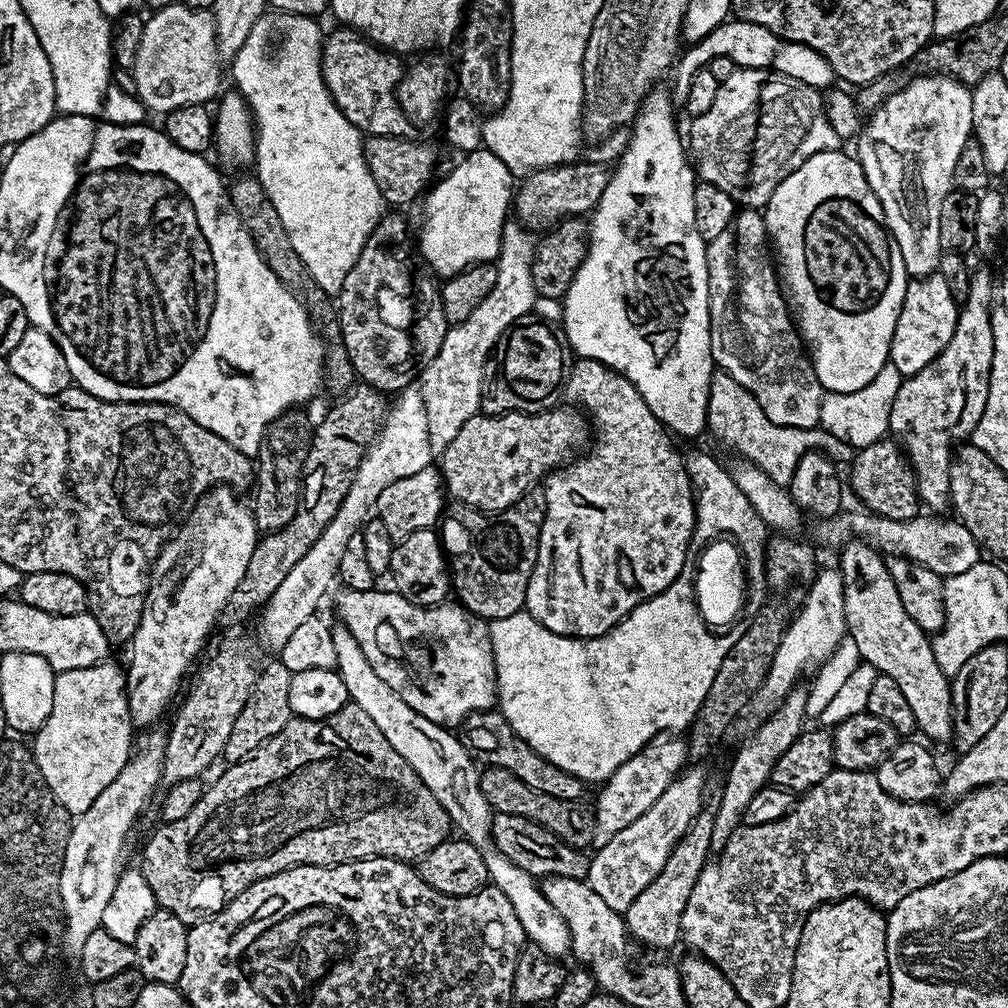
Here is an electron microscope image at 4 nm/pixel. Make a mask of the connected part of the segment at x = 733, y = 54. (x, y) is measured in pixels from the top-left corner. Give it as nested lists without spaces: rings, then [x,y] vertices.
[[[739,18],[732,19],[720,23],[722,25],[710,31],[702,40],[692,45],[685,54],[683,51],[683,54],[679,57],[674,68],[676,78],[674,80],[674,94],[672,94],[677,103],[679,101],[680,104],[687,103],[690,82],[693,80],[694,74],[711,64],[714,58],[722,56],[730,58],[739,68],[772,69],[795,83],[810,85],[817,90],[829,89],[835,83],[836,75],[833,67],[817,51],[810,50],[809,47],[802,46],[800,43],[792,43],[789,40],[782,39],[760,23]]]

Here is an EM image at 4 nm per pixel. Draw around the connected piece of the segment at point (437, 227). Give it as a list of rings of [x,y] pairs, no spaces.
[[[481,146],[481,148],[479,148],[478,150],[474,150],[473,152],[467,153],[467,155],[465,155],[461,160],[464,161],[462,161],[461,164],[458,165],[457,168],[454,169],[453,172],[449,174],[448,180],[442,181],[441,184],[438,185],[437,188],[434,189],[432,193],[430,193],[431,191],[429,191],[427,195],[423,197],[423,200],[425,199],[424,200],[424,256],[428,260],[433,260],[433,262],[436,263],[437,266],[440,268],[452,268],[448,270],[463,270],[477,262],[483,261],[485,259],[484,252],[492,252],[492,254],[499,253],[500,243],[502,242],[502,238],[504,237],[504,226],[505,224],[509,223],[510,220],[510,216],[508,216],[508,210],[510,214],[510,209],[513,207],[514,204],[514,189],[512,190],[512,179],[514,179],[514,173],[511,168],[508,168],[506,166],[506,162],[502,162],[502,158],[498,158],[495,154],[491,152],[490,149]]]

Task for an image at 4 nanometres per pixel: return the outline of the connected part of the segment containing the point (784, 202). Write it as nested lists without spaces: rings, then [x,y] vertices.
[[[844,150],[819,152],[810,158],[806,158],[806,162],[802,162],[802,166],[798,166],[798,170],[794,170],[785,180],[781,180],[777,184],[776,189],[772,191],[767,204],[762,209],[762,215],[768,231],[768,239],[774,249],[774,264],[778,269],[778,279],[784,299],[788,302],[791,315],[794,317],[795,327],[810,353],[810,359],[816,371],[815,383],[820,383],[821,385],[817,385],[825,393],[850,394],[854,390],[862,390],[862,386],[866,386],[866,382],[874,382],[874,374],[878,374],[878,370],[882,370],[882,366],[889,363],[892,351],[892,335],[896,329],[898,314],[908,289],[910,277],[902,262],[902,250],[898,250],[898,246],[892,240],[892,234],[889,232],[887,224],[884,223],[882,206],[878,202],[874,190],[870,190],[870,182],[866,182],[866,174],[862,170],[859,159],[852,154],[847,156]]]

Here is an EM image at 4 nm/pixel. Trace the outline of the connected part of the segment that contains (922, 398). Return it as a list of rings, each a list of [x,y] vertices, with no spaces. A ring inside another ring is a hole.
[[[986,269],[971,273],[972,281],[962,300],[954,338],[916,376],[901,379],[894,406],[890,406],[888,431],[898,438],[912,471],[916,473],[916,495],[925,509],[947,509],[950,504],[950,466],[955,442],[964,442],[982,418],[990,386],[991,359],[994,358],[994,334],[989,311],[994,304],[994,280]]]

